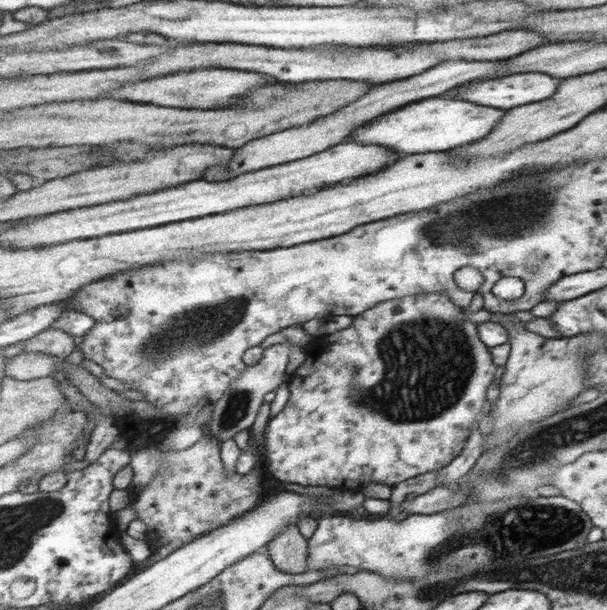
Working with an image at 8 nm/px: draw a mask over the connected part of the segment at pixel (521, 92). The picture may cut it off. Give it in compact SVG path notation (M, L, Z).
M516 74L470 86L464 100L472 100L494 108L514 108L552 98L560 88L560 80L548 74Z

